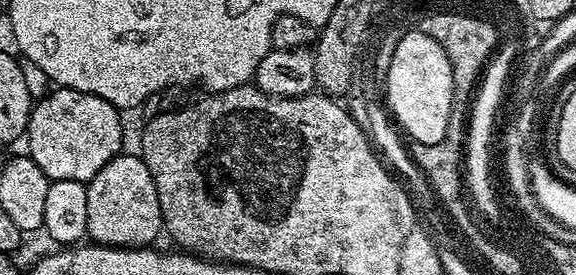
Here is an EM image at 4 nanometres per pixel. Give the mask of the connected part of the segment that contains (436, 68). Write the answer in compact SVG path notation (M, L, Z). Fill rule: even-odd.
M418 31L399 38L387 70L386 90L392 119L402 133L405 131L410 136L410 141L438 144L450 135L449 116L454 115L451 64L435 38Z

